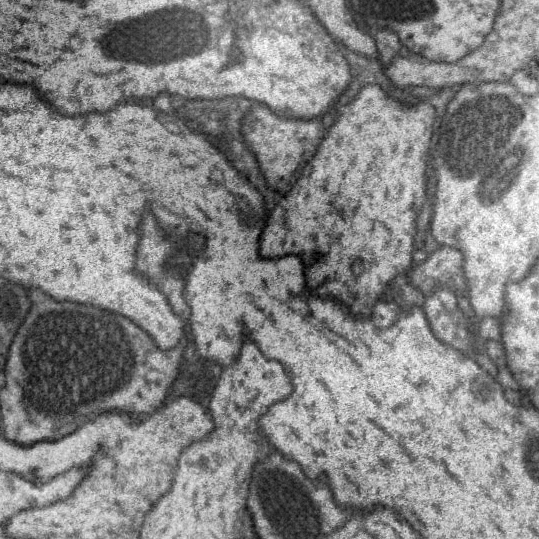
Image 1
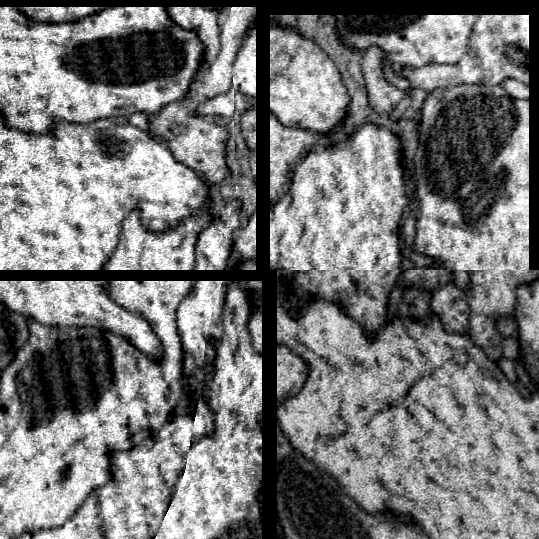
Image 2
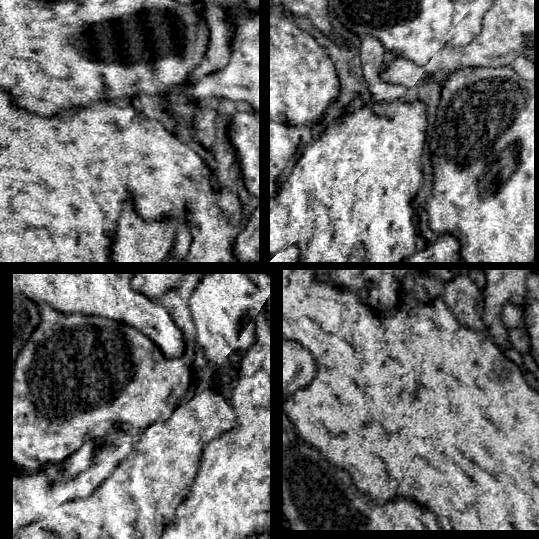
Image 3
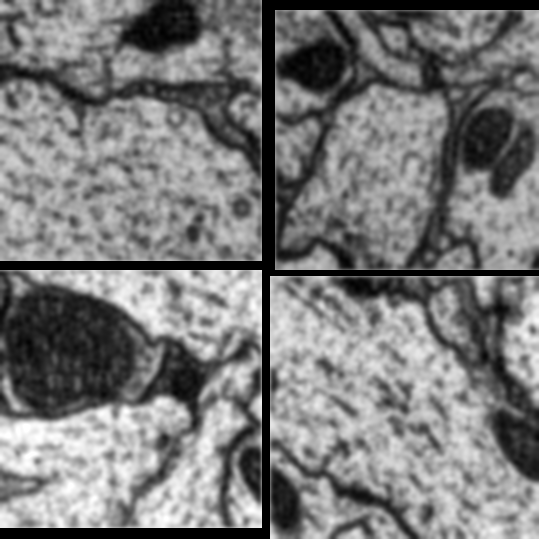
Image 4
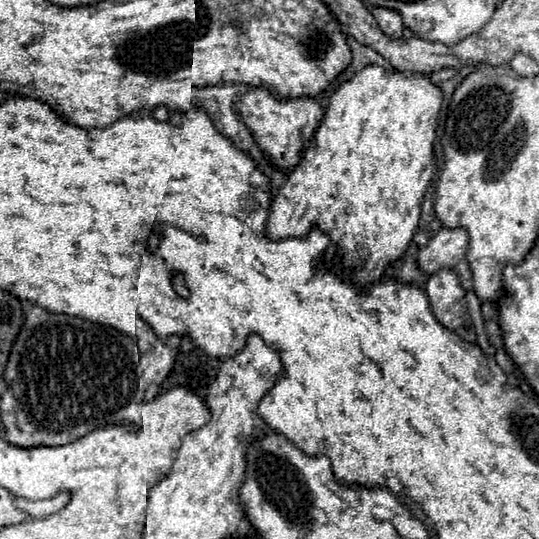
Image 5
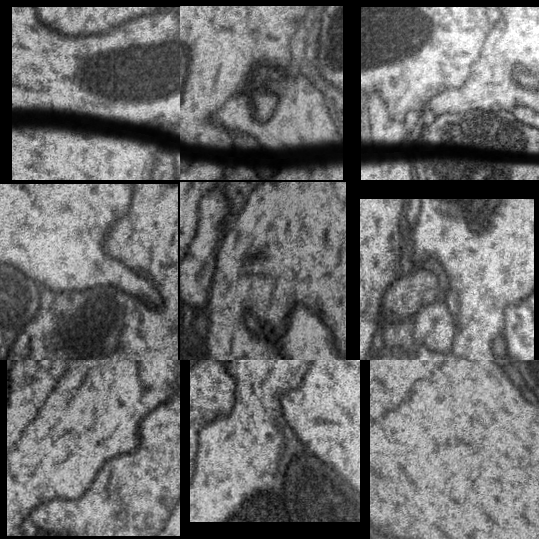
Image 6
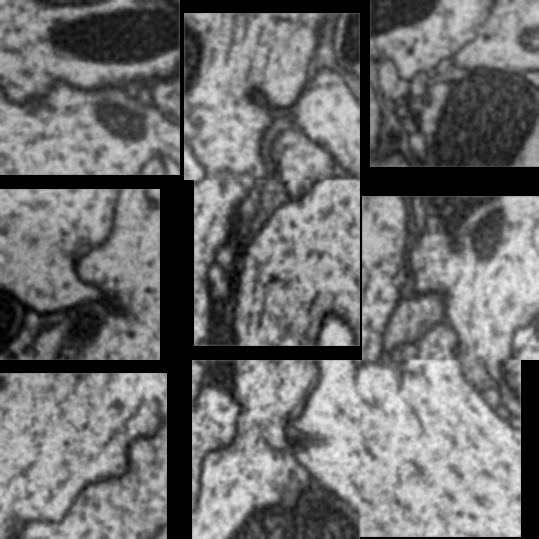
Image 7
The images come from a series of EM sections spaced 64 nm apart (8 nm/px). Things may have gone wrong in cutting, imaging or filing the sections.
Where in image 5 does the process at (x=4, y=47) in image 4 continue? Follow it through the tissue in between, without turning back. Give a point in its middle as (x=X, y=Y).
(x=214, y=13)

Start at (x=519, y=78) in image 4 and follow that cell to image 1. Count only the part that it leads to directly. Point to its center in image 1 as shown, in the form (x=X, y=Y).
(x=527, y=85)

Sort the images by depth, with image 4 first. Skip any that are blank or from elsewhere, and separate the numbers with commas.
4, 5, 1, 3, 2, 6, 7

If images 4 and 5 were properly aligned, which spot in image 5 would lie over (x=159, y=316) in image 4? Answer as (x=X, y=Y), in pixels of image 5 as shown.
(x=168, y=315)

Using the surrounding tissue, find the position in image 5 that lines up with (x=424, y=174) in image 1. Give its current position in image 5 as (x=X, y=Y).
(x=425, y=161)

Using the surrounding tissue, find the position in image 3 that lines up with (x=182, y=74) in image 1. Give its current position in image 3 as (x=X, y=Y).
(x=164, y=75)

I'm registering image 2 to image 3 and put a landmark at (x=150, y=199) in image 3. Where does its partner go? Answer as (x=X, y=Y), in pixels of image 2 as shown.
(x=152, y=218)

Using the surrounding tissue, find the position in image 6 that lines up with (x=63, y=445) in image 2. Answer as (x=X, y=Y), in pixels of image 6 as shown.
(x=80, y=412)

